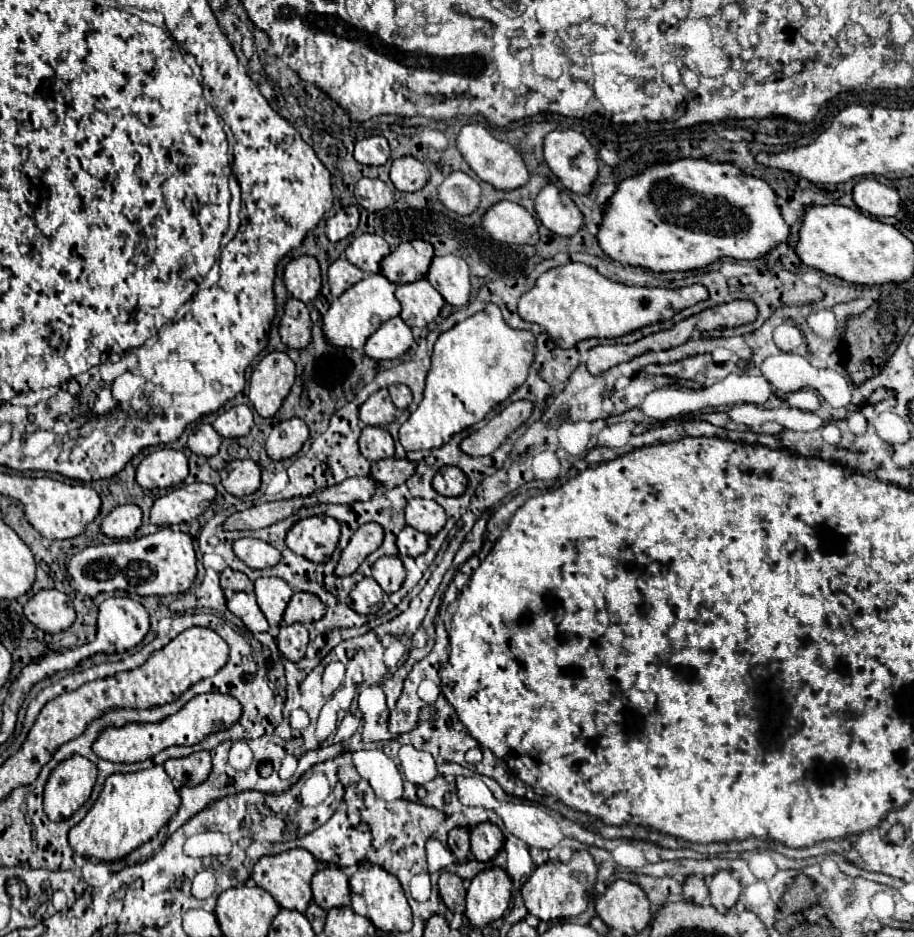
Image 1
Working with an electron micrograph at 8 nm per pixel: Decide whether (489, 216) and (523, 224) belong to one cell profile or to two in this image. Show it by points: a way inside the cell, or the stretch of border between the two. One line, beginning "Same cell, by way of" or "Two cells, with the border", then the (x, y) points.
Same cell, by way of (506, 225)

